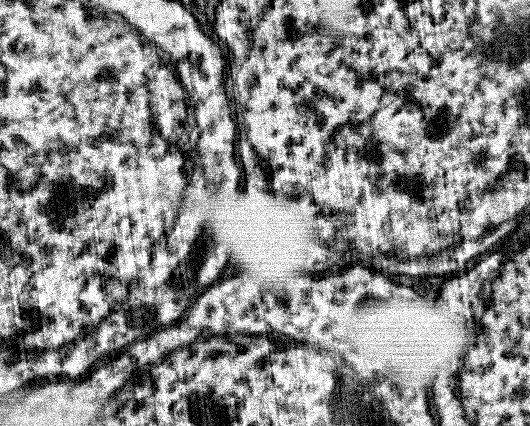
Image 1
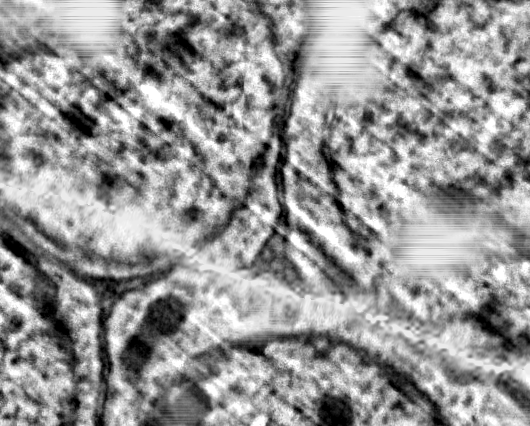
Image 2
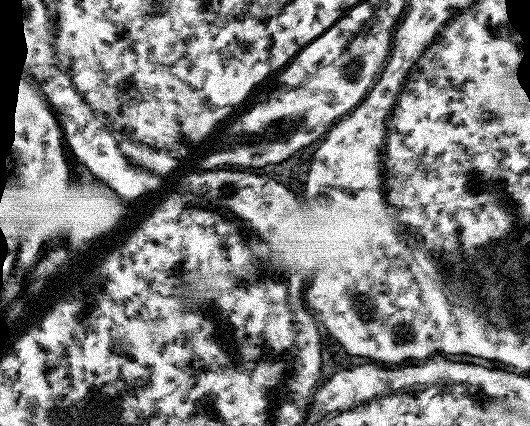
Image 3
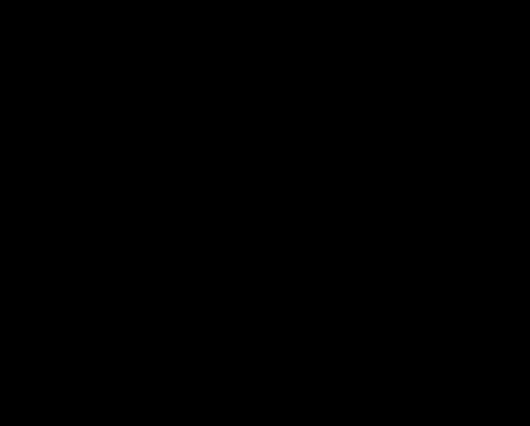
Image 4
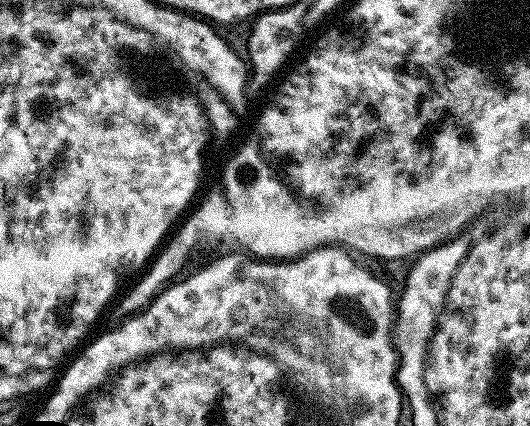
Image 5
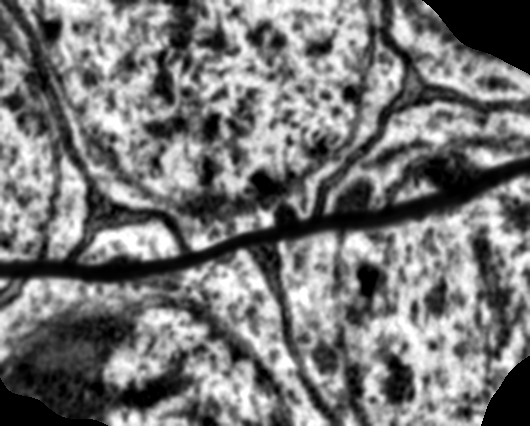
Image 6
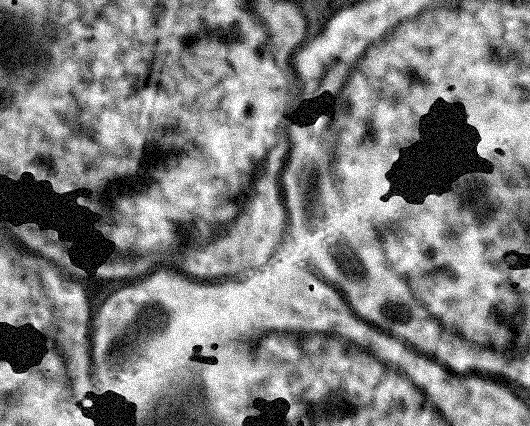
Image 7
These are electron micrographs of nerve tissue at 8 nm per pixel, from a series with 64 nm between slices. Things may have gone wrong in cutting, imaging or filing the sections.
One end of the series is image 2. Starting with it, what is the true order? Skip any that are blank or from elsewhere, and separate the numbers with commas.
2, 1, 7, 3, 6, 5

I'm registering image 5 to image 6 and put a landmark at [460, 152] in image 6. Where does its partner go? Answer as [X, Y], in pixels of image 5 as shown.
[165, 54]

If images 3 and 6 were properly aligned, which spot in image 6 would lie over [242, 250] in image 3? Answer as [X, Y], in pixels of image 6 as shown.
[227, 192]

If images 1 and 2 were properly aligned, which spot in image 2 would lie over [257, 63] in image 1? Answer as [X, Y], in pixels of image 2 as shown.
[263, 60]

